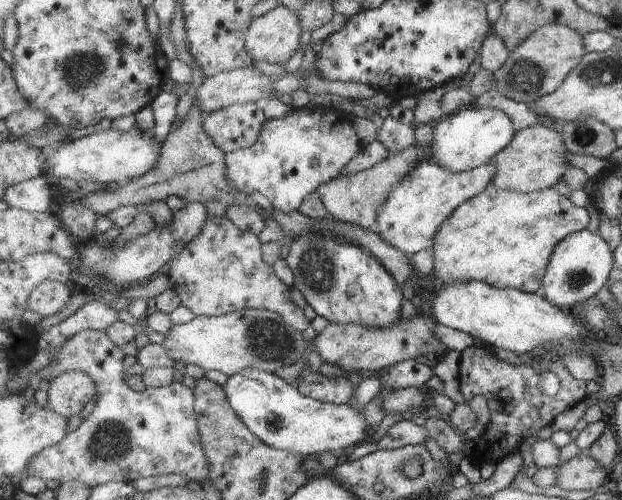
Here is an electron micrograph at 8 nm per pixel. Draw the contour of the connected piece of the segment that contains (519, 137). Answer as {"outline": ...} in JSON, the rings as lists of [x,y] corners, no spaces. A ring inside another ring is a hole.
{"outline":[[[539,122],[535,126],[517,131],[513,142],[490,160],[497,166],[493,184],[501,190],[513,190],[519,194],[554,187],[557,180],[563,176],[565,168],[569,166],[565,162],[565,154],[567,154],[565,147],[559,132],[554,128],[541,126]]]}

